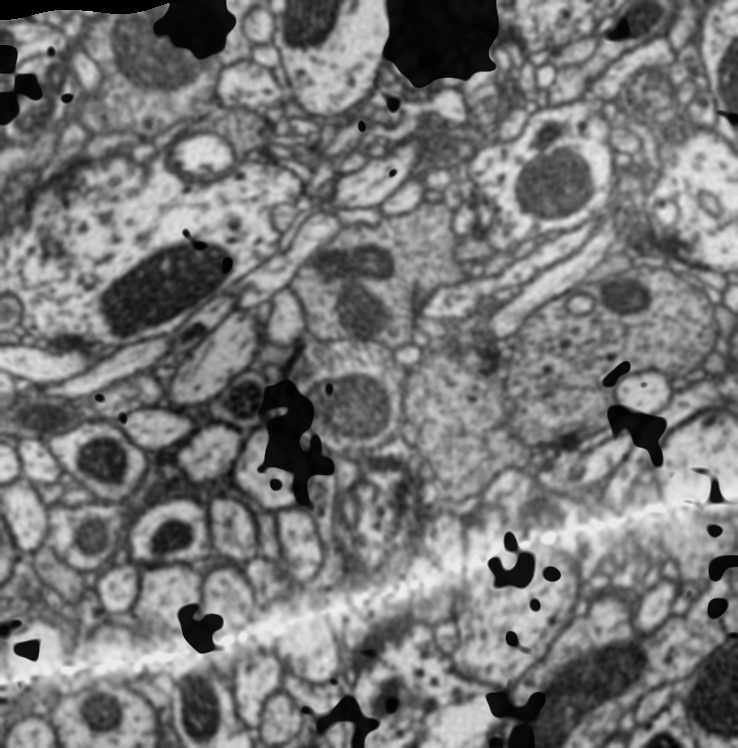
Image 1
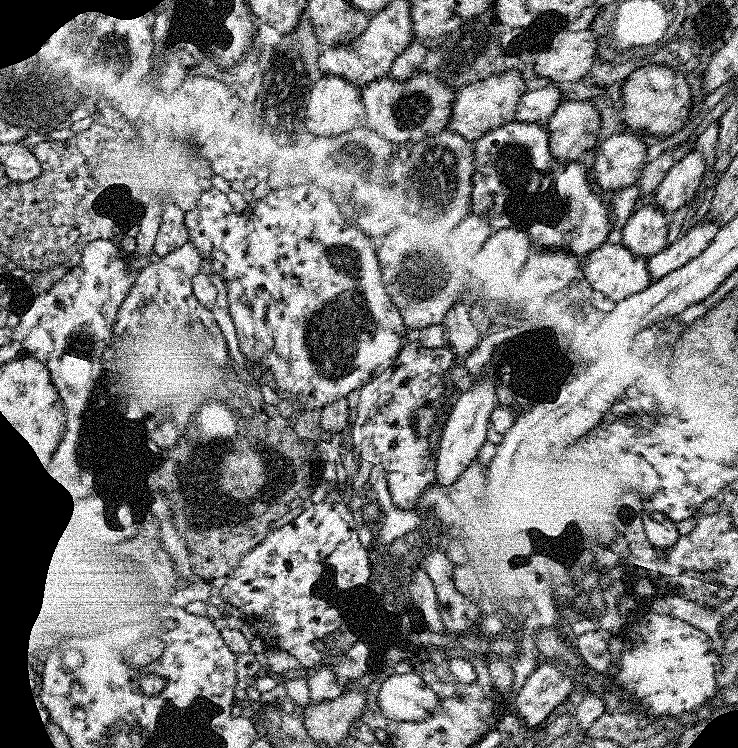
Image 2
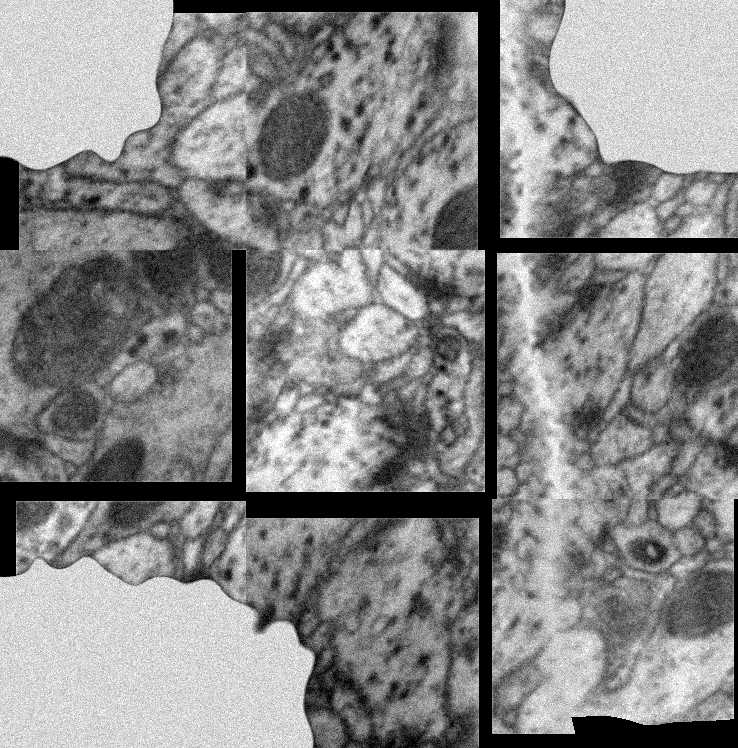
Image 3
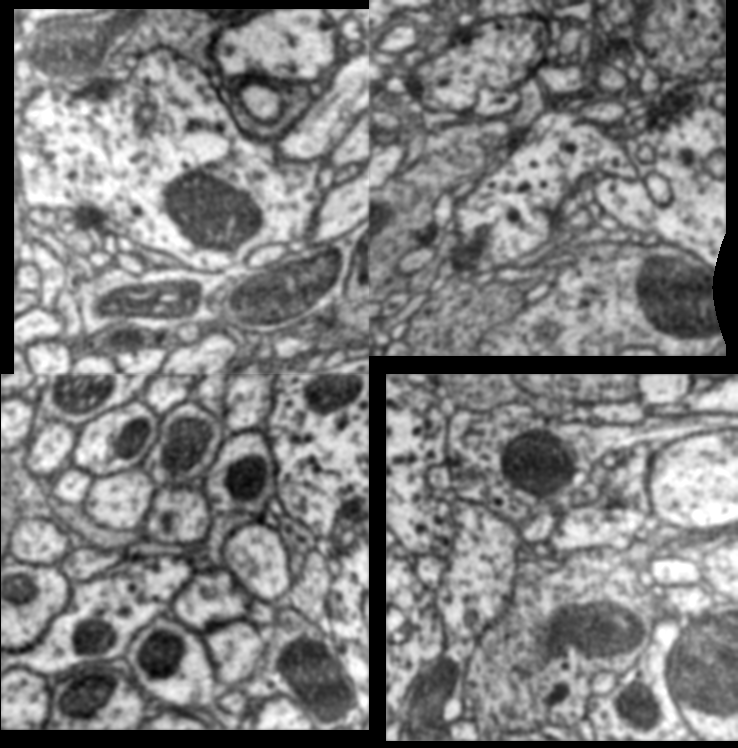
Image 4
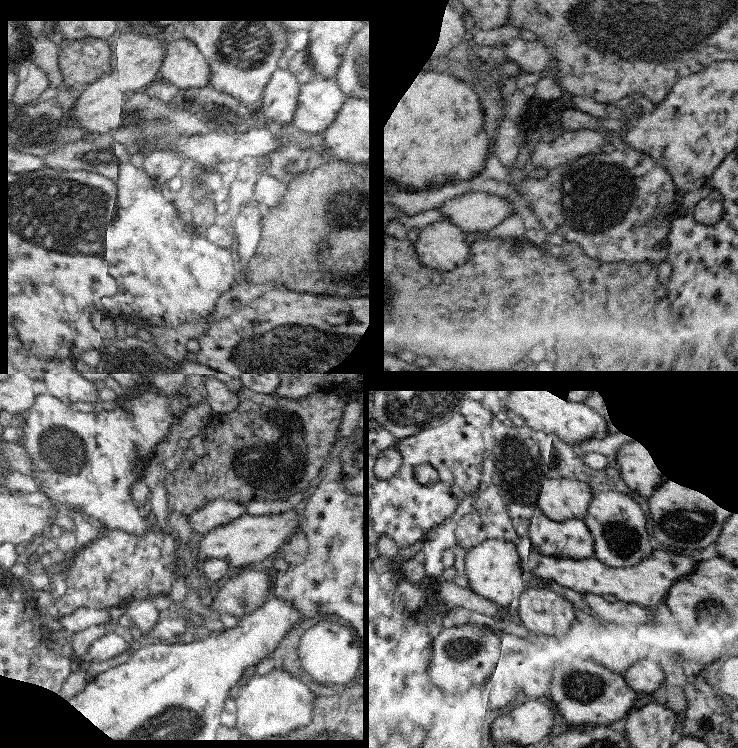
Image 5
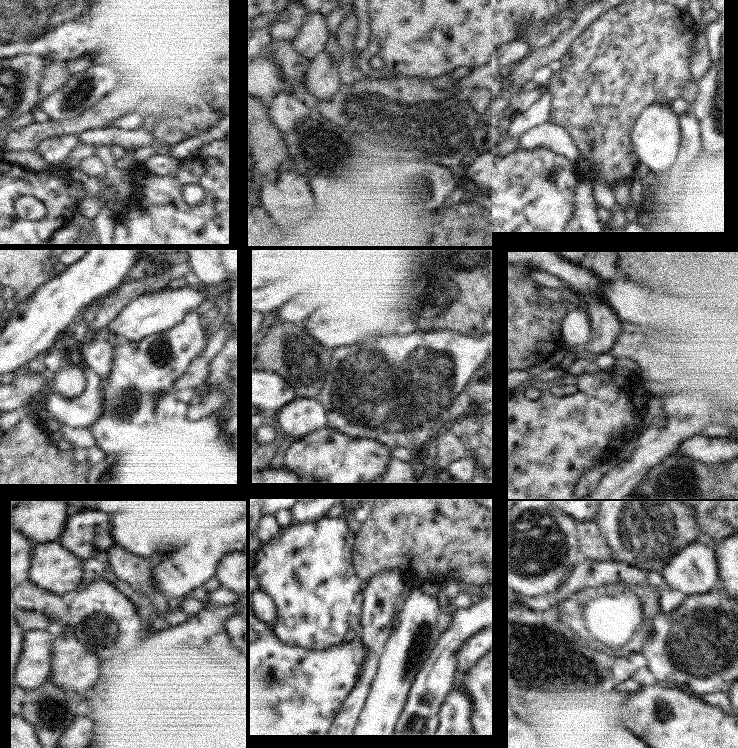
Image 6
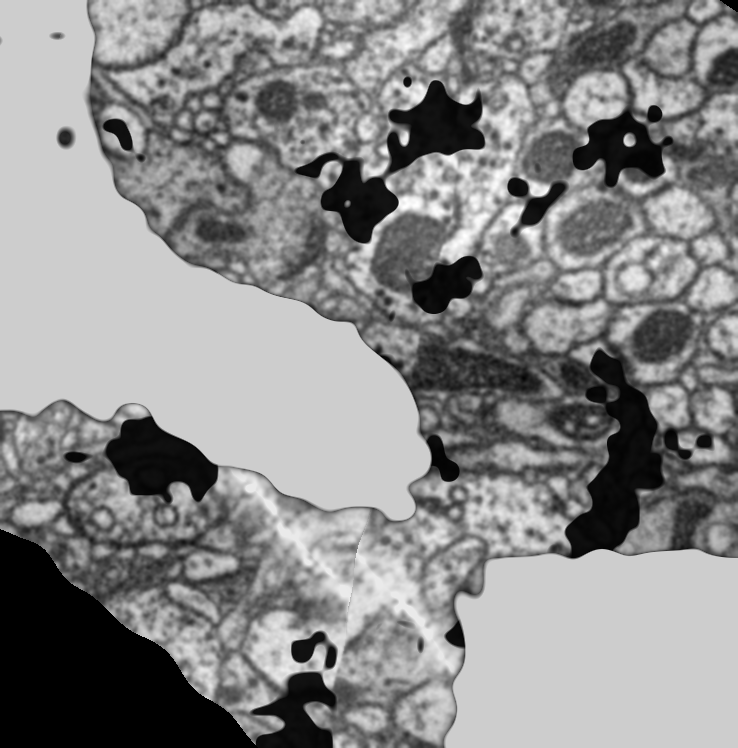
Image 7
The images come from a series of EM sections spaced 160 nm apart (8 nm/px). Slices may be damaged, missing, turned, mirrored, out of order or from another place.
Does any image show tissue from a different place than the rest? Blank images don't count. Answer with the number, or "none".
3

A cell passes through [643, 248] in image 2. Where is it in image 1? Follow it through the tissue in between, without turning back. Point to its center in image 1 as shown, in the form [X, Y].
[0, 462]

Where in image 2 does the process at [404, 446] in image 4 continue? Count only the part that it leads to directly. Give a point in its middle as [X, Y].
[297, 286]

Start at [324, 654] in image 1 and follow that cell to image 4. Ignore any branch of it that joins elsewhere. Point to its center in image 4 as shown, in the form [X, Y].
[259, 557]

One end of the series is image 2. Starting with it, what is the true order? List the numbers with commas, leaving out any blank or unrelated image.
2, 7, 4, 5, 1, 6

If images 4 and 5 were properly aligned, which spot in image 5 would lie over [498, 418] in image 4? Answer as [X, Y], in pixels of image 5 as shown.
[620, 253]

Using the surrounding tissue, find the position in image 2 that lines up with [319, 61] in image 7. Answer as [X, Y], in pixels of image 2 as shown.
[127, 280]

